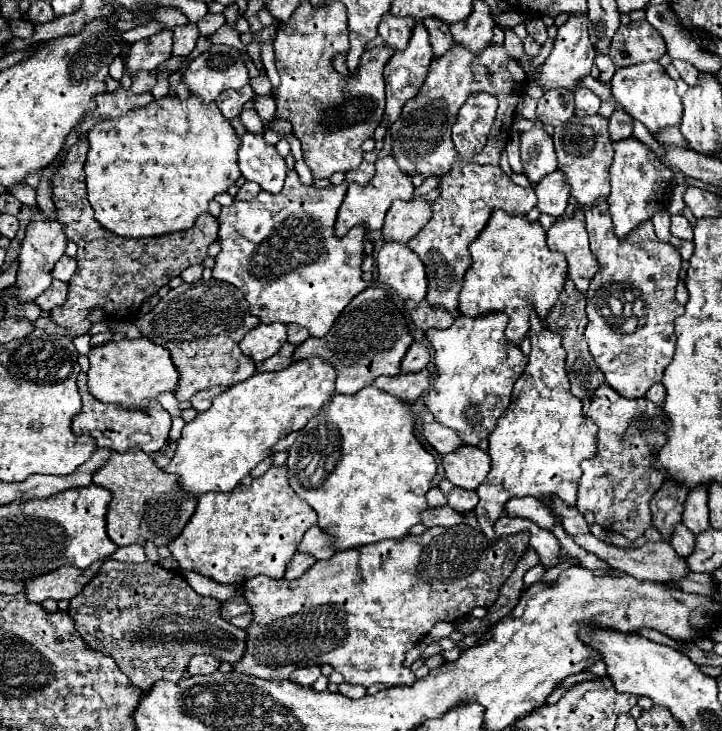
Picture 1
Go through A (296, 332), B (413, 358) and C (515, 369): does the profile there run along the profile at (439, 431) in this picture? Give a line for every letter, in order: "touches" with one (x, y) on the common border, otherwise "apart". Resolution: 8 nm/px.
A: apart
B: apart
C: touches (452, 429)

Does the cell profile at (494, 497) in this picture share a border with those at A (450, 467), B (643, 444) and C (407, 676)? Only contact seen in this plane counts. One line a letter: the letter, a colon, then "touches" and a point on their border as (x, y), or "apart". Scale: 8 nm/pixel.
A: touches (489, 469)
B: touches (588, 458)
C: touches (487, 537)

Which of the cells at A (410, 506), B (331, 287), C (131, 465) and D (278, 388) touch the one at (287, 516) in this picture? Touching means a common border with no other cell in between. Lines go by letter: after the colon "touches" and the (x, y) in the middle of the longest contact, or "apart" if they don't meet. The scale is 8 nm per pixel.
A: touches (299, 495)
B: apart
C: touches (187, 522)
D: touches (220, 491)

